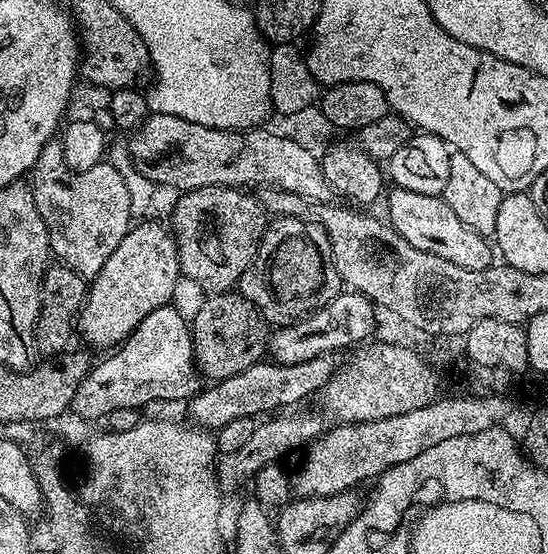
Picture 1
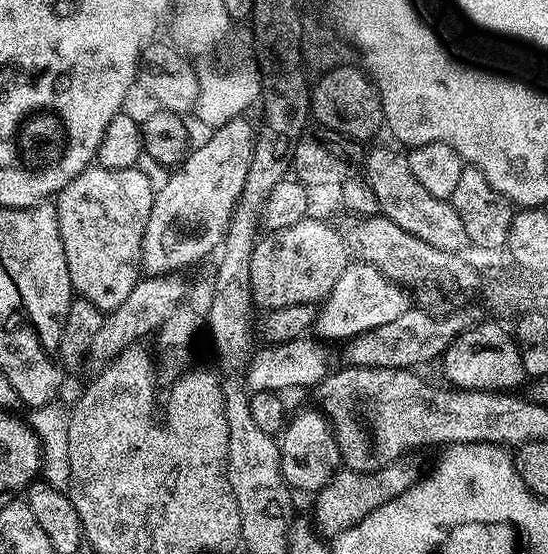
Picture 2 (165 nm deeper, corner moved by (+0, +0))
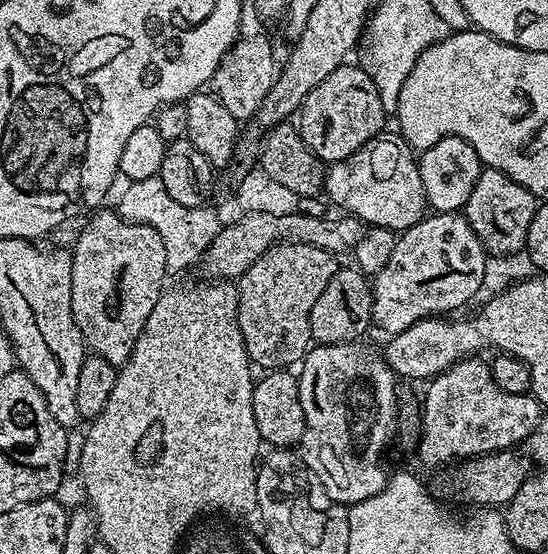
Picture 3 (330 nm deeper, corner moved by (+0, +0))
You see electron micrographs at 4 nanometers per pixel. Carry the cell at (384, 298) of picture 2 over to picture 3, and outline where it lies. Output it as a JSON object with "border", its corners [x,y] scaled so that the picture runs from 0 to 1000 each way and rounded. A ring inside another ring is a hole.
{"border":[[[799,383],[776,388],[755,408],[728,421],[717,457],[703,484],[682,498],[679,518],[677,583],[706,603],[721,603],[755,588],[755,581],[785,570],[808,572],[830,556],[854,549],[876,527],[891,491],[892,457],[885,455],[872,422],[858,415],[858,401],[839,383]]]}

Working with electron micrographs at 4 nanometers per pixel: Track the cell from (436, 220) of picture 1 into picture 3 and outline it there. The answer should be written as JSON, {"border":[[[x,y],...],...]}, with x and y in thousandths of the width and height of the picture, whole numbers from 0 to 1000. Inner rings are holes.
{"border":[[[708,244],[675,249],[675,256],[662,260],[646,278],[600,294],[591,312],[589,345],[595,354],[599,347],[597,359],[606,368],[630,375],[626,381],[637,392],[650,392],[681,412],[708,412],[728,422],[774,395],[781,359],[770,343],[761,276],[735,245]]]}

